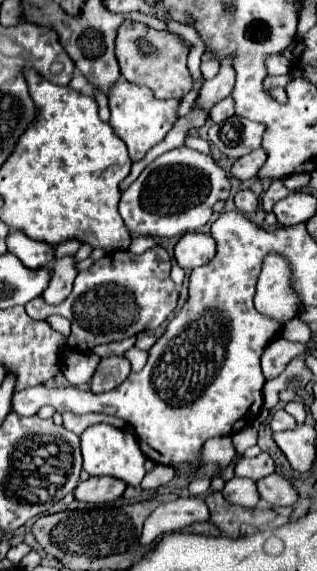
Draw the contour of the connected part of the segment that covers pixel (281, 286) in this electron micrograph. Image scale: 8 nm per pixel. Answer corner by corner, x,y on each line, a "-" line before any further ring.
275,253
267,255
256,286
255,309
273,317
284,328
299,315
301,307
301,301
291,287
291,269
285,257

